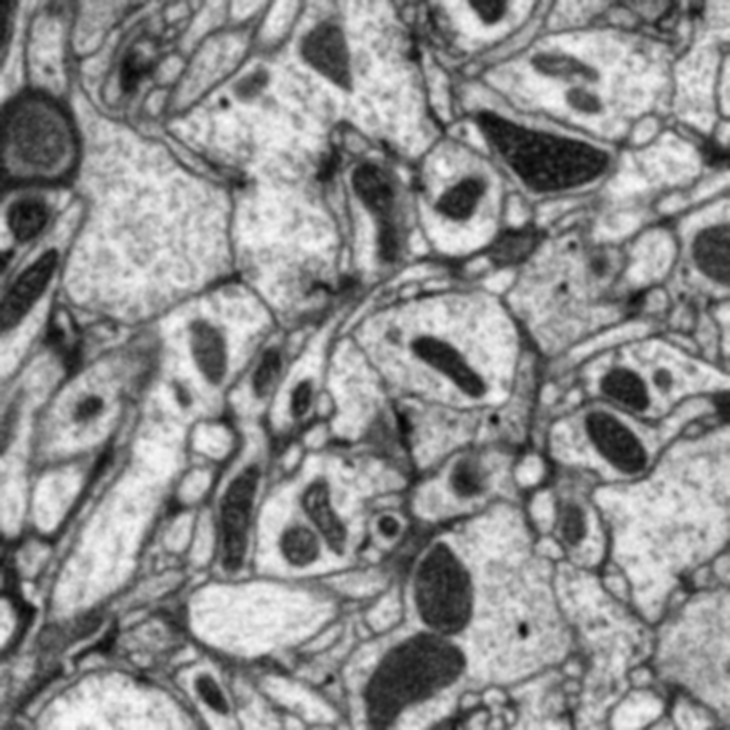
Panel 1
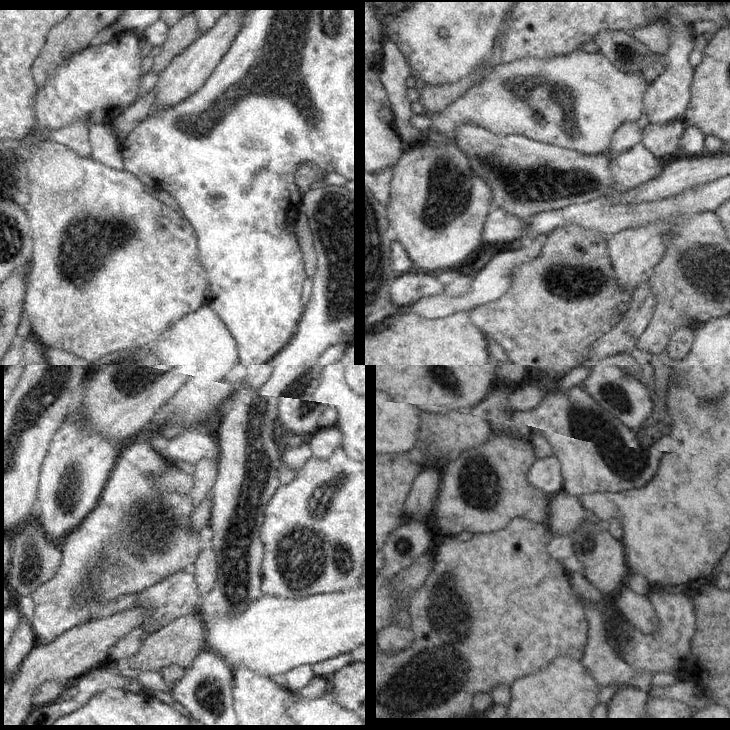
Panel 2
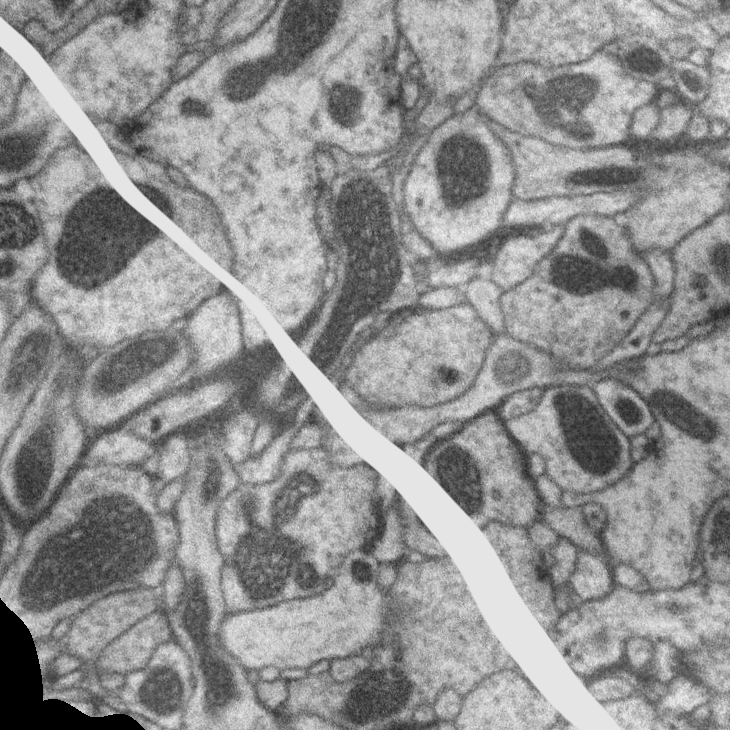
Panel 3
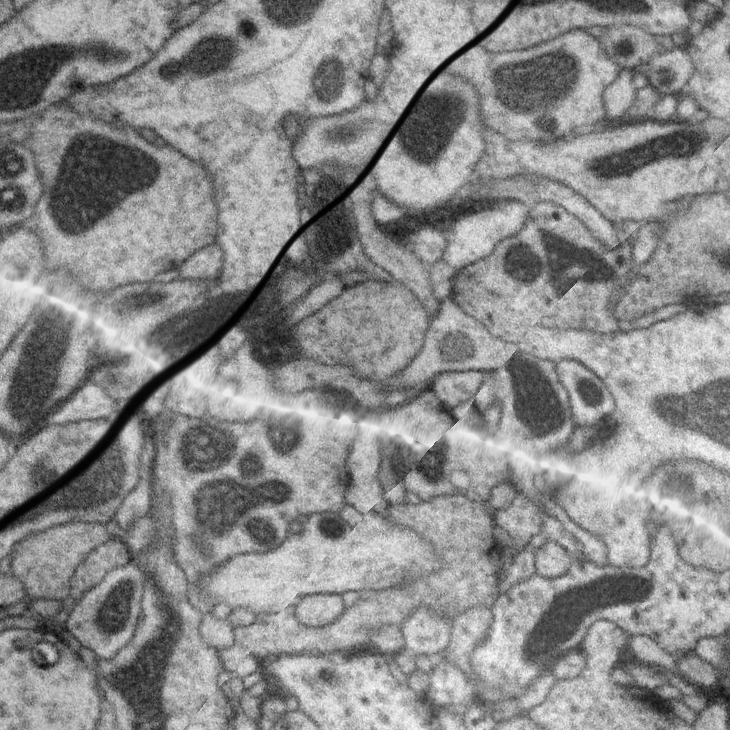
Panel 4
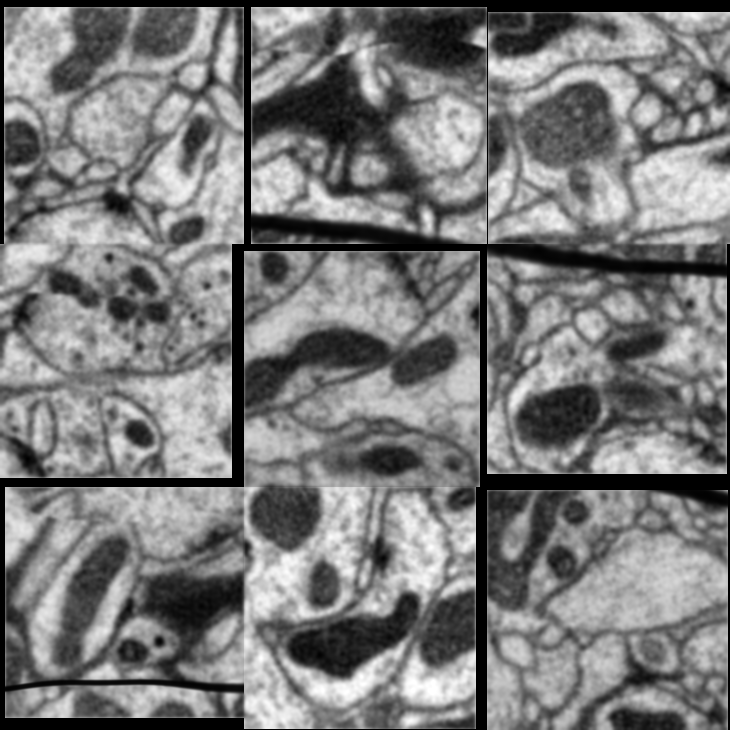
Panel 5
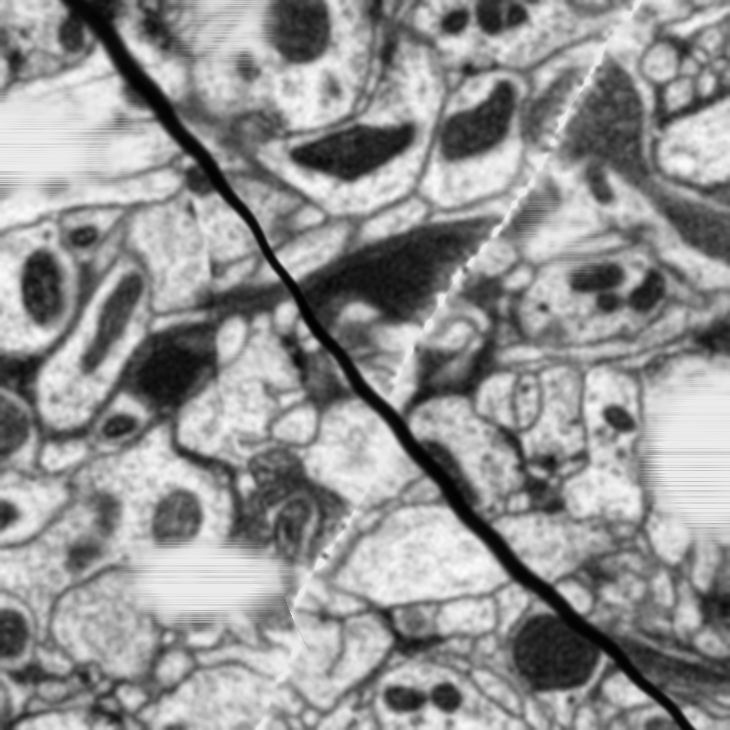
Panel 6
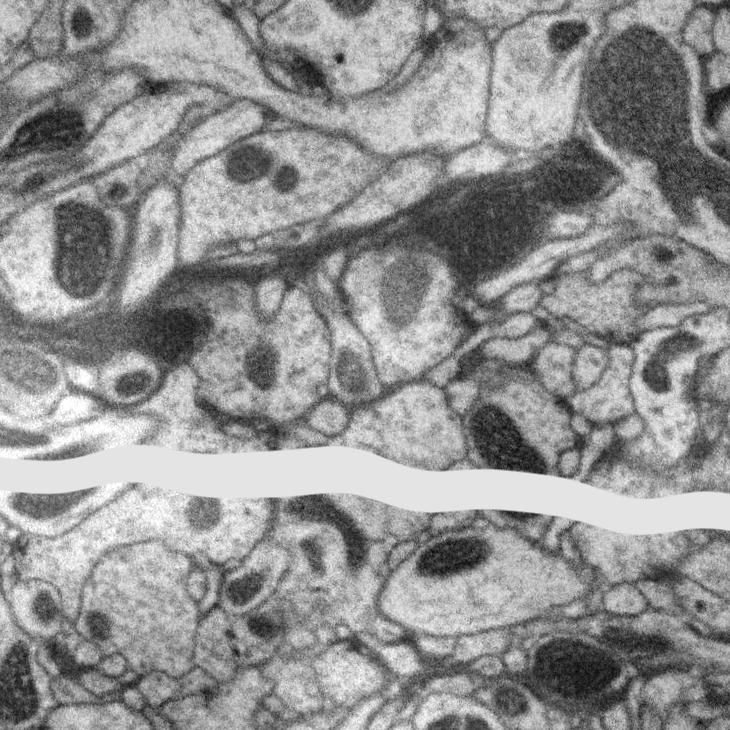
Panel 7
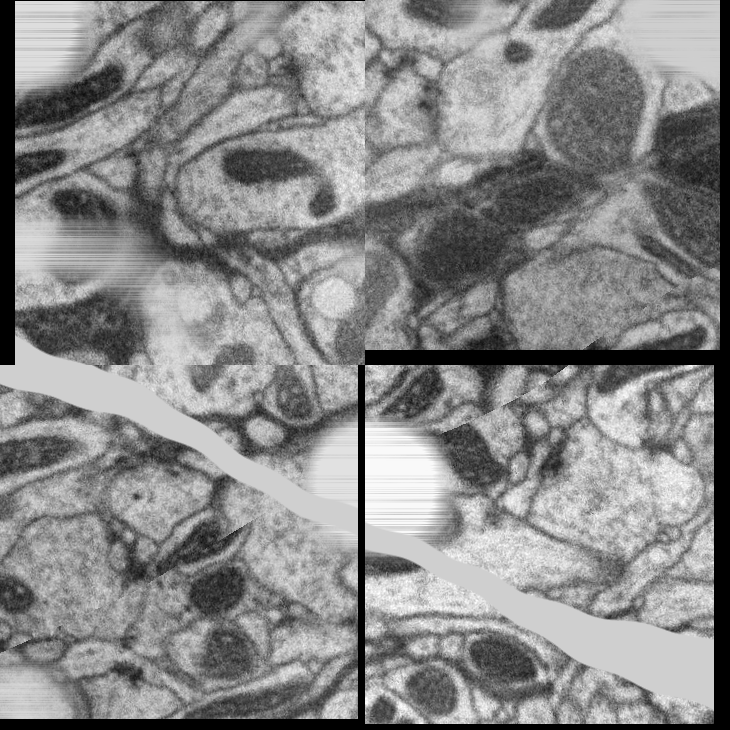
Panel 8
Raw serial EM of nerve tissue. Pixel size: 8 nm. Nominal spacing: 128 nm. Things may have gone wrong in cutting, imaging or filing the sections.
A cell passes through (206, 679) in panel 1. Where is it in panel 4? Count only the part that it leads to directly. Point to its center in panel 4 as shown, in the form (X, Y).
(106, 618)

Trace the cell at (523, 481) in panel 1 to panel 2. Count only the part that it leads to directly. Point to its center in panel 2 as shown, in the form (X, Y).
(547, 475)

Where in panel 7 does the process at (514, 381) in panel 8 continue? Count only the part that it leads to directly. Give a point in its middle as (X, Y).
(553, 365)

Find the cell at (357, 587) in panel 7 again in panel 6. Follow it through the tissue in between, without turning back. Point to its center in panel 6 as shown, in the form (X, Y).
(293, 515)

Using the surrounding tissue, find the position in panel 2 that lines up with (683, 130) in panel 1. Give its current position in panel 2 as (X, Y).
(649, 145)

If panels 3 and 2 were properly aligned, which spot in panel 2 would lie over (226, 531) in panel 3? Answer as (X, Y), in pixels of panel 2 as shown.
(268, 523)

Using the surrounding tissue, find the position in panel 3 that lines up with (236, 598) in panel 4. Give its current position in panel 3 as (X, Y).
(289, 648)

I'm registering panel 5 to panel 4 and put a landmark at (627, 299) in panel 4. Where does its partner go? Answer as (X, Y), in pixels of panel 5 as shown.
(160, 332)

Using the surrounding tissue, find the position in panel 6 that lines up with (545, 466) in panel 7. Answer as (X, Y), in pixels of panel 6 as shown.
(492, 499)

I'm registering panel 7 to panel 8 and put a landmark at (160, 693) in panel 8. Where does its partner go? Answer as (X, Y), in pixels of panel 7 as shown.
(229, 720)

